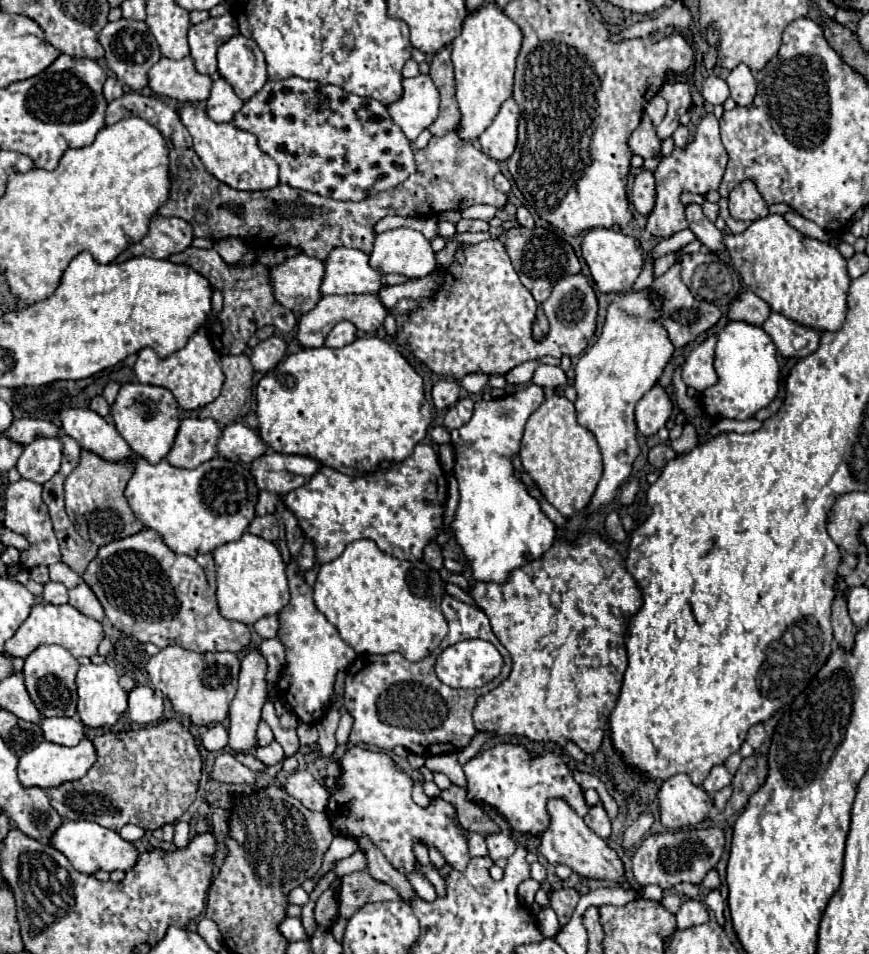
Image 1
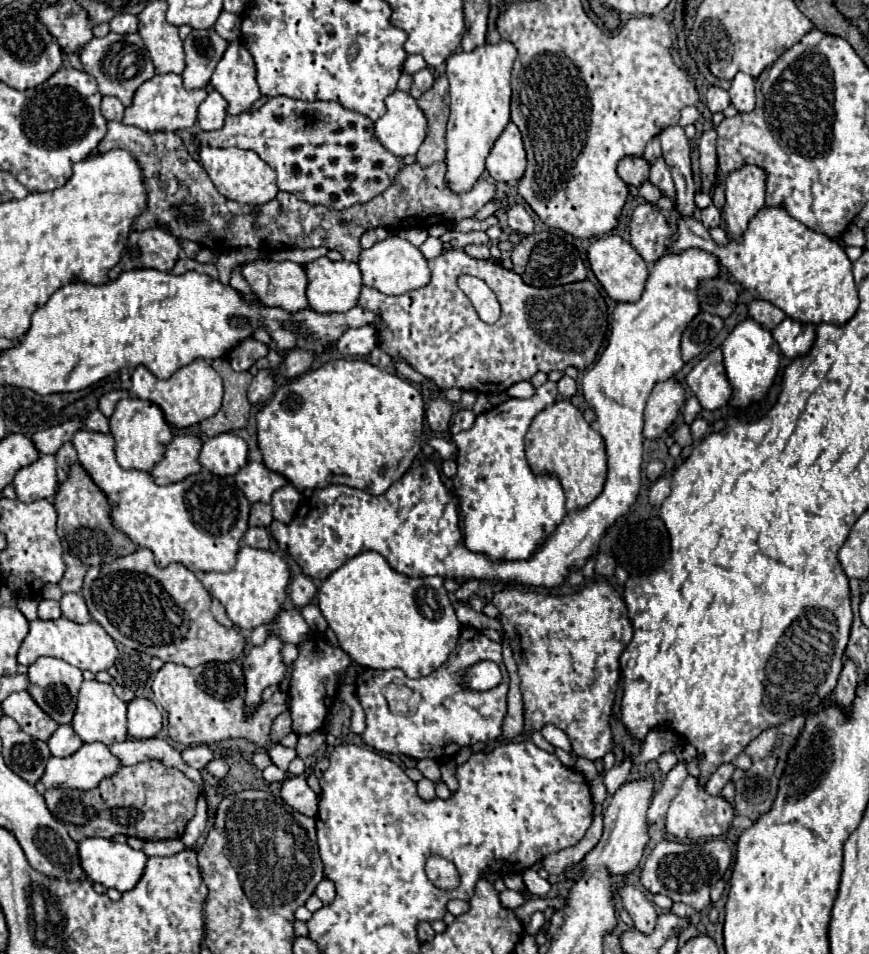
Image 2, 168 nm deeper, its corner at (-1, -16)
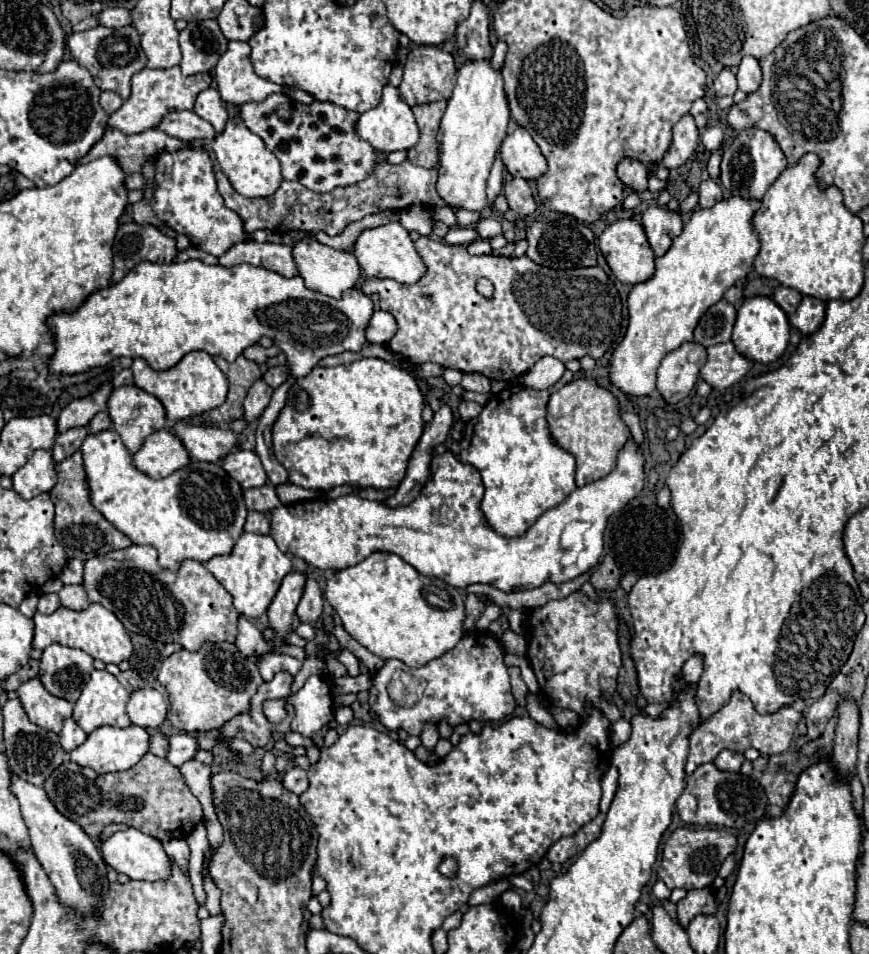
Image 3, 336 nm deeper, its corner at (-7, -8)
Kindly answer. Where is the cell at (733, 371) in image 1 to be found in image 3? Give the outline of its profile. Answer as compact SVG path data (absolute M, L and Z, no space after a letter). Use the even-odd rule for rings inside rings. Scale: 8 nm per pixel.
M750 296L742 302L738 310L738 318L734 324L732 342L740 354L748 356L750 360L758 360L762 364L770 364L782 356L788 346L790 338L790 324L784 310L768 296Z

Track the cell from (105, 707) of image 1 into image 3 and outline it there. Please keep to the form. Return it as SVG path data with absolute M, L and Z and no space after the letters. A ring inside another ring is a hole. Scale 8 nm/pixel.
M94 670L92 678L76 700L72 718L86 734L104 724L126 728L130 724L126 714L128 698L130 694L126 688L110 672Z

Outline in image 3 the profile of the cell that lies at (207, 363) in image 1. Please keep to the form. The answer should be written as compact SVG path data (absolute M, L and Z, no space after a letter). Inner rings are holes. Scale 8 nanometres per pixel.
M200 350L186 354L176 366L172 366L168 370L162 370L162 372L152 370L146 364L146 360L134 358L132 372L134 372L134 384L138 388L146 390L148 394L156 396L162 402L162 406L166 410L166 416L170 420L184 420L184 418L202 414L206 410L212 410L212 408L220 406L226 400L226 394L228 394L226 376L214 364L212 356L206 354L206 352L200 352Z

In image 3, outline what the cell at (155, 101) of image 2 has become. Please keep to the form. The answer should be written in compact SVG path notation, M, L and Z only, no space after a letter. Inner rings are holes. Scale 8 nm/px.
M144 68L142 72L132 76L132 94L128 100L124 100L124 104L110 114L108 126L118 128L124 134L138 134L144 130L150 130L158 124L158 120L162 120L162 116L166 116L166 112L170 110L192 110L196 96L206 90L212 84L212 74L204 72L204 74L194 74L184 78L180 74L180 68L168 68L168 70L150 70Z

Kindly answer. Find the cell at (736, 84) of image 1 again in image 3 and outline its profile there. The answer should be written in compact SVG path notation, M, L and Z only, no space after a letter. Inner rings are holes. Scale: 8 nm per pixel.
M744 56L740 66L738 66L736 78L738 78L738 88L742 92L746 92L746 94L754 92L760 86L760 80L762 80L762 72L760 72L758 60L754 56Z

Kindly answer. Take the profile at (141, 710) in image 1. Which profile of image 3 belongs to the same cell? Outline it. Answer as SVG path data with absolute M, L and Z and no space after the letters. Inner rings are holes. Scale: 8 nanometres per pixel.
M140 688L130 694L128 716L132 724L142 728L156 728L164 722L168 712L168 702L154 688Z

